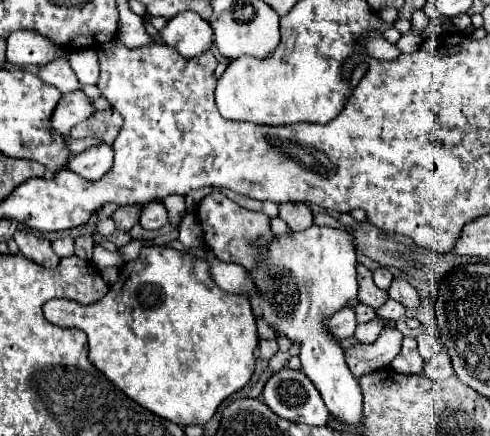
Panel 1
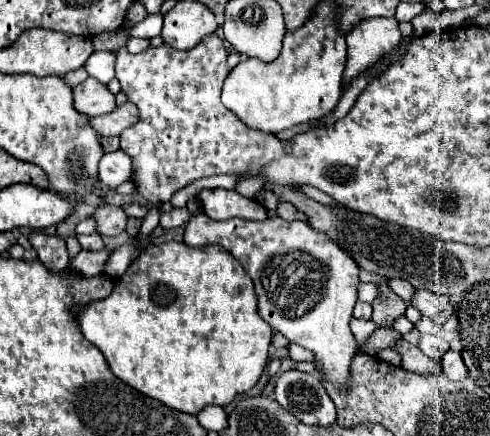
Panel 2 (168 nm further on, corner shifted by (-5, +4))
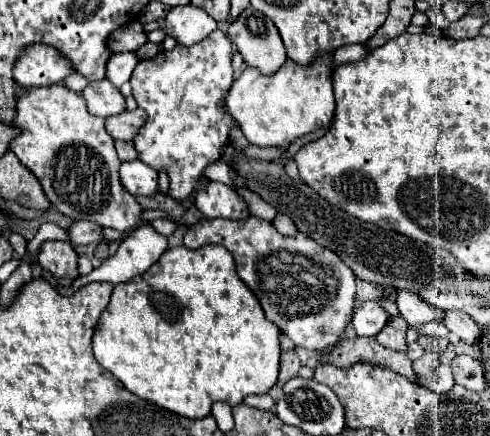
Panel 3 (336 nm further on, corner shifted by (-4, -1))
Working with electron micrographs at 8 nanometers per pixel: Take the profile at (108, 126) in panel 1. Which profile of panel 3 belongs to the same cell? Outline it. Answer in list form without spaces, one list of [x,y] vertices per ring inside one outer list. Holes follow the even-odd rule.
[[[136,108],[132,112],[126,110],[122,114],[106,118],[106,132],[114,140],[132,140],[144,122],[146,122],[146,114],[142,108]]]

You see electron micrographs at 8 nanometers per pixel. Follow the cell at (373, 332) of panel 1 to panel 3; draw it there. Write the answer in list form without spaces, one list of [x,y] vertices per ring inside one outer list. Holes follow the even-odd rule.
[[[344,336],[334,348],[320,356],[320,364],[332,366],[350,366],[352,362],[368,362],[372,366],[384,366],[398,374],[404,374],[408,380],[416,382],[412,372],[412,360],[406,352],[396,352],[380,346],[376,338],[368,336]]]

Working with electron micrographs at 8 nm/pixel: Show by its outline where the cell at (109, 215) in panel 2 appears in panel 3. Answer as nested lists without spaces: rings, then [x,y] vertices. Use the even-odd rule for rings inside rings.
[[[78,220],[74,222],[68,232],[70,232],[70,242],[72,244],[90,244],[90,242],[102,242],[104,234],[102,234],[102,226],[98,226],[96,222],[90,220]]]

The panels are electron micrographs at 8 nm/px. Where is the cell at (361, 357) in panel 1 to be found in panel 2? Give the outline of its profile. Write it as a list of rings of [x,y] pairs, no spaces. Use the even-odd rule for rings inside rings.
[[[405,339],[397,341],[397,345],[393,345],[393,349],[397,349],[403,357],[403,363],[401,363],[403,369],[409,369],[411,373],[417,373],[417,375],[443,375],[441,363],[429,359],[427,355],[421,353],[419,347],[409,345]]]

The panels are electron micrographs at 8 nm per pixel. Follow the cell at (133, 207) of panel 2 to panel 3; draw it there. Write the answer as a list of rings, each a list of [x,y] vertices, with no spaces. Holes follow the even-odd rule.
[[[64,84],[48,86],[48,88],[36,88],[36,90],[24,90],[20,96],[16,96],[16,114],[12,118],[12,124],[20,130],[16,138],[10,142],[10,150],[18,156],[18,160],[38,176],[44,194],[48,200],[66,216],[72,220],[92,220],[100,226],[116,228],[116,230],[132,230],[142,216],[142,206],[136,202],[132,194],[128,194],[118,180],[118,168],[120,160],[114,150],[114,138],[110,138],[104,130],[104,120],[98,116],[92,116],[86,110],[86,102],[82,94],[76,94],[68,90]]]

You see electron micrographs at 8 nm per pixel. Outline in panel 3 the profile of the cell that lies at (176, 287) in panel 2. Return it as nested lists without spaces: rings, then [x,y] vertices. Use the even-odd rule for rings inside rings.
[[[178,246],[166,250],[144,274],[114,286],[112,300],[94,330],[92,348],[96,360],[132,394],[180,416],[204,418],[216,400],[236,406],[246,396],[264,394],[276,384],[278,334],[278,326],[264,318],[258,298],[236,274],[234,258],[224,246],[198,250]]]

